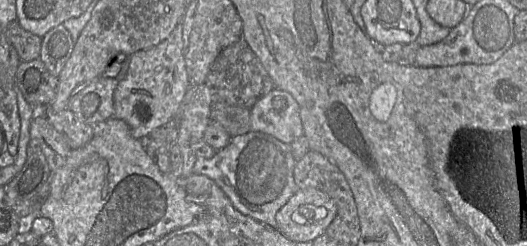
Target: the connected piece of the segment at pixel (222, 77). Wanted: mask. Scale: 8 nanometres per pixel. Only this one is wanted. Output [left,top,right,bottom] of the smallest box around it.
[204,37,275,109]

